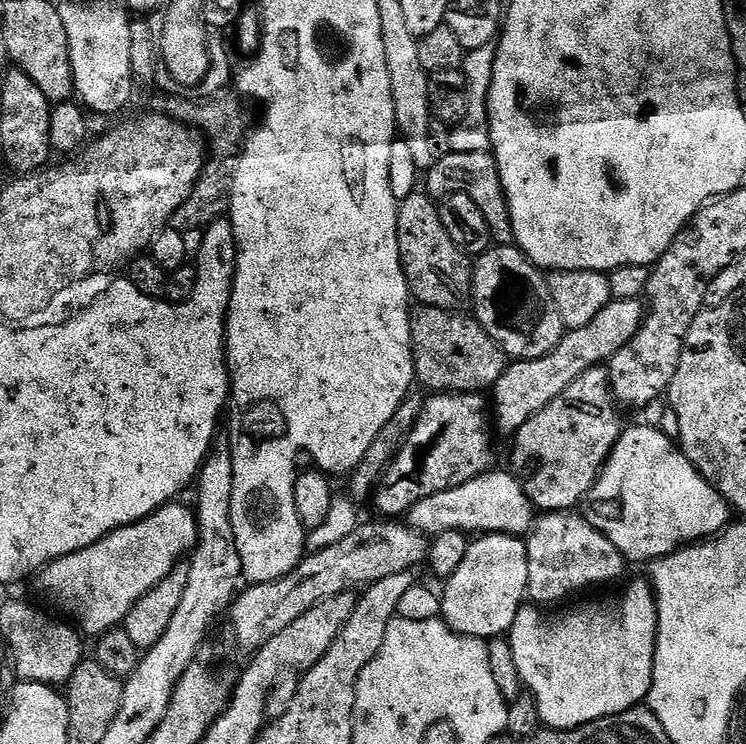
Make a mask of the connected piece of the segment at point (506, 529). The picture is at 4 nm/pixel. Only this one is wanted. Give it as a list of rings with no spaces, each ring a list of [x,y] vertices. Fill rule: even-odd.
[[[496,471],[483,472],[462,486],[442,490],[438,494],[430,494],[430,498],[418,502],[412,507],[412,511],[407,513],[407,527],[432,538],[439,536],[441,532],[523,537],[530,528],[528,498],[524,495],[521,481],[515,480],[511,476],[513,475],[511,471],[508,471],[509,473]]]

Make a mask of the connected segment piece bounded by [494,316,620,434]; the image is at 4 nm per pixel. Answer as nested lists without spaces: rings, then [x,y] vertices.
[[[594,317],[592,321],[586,326],[581,328],[573,328],[560,340],[560,345],[557,346],[553,352],[545,351],[543,354],[537,355],[535,360],[518,360],[507,365],[504,369],[504,373],[498,378],[494,387],[494,393],[496,393],[496,420],[494,416],[494,424],[501,428],[502,431],[508,432],[508,434],[516,433],[527,420],[535,414],[540,412],[550,402],[554,402],[564,394],[564,391],[570,387],[575,380],[581,379],[585,374],[591,370],[595,364],[603,365],[605,362],[612,359],[613,353],[617,352],[620,347],[614,342],[618,340],[610,340],[606,334],[606,324],[604,324],[606,318]]]

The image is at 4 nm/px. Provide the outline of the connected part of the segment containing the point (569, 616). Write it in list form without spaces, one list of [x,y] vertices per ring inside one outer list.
[[[632,584],[624,592],[624,601],[620,604],[620,612],[607,612],[604,608],[591,608],[584,604],[581,608],[572,608],[569,612],[556,610],[553,616],[543,616],[541,609],[536,606],[521,607],[520,612],[514,618],[512,629],[506,633],[506,643],[511,648],[510,664],[516,667],[516,672],[520,675],[520,680],[529,688],[531,699],[540,696],[540,701],[534,704],[534,708],[544,708],[544,716],[552,720],[552,728],[555,724],[571,724],[573,728],[581,728],[584,724],[589,724],[595,720],[607,720],[609,718],[623,717],[623,712],[628,712],[640,699],[644,700],[649,695],[648,688],[652,685],[652,654],[656,641],[656,610],[654,607],[654,596],[649,585]]]

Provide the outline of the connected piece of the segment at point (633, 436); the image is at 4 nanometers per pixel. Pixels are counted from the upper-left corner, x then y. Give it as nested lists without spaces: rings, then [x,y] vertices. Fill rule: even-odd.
[[[628,428],[621,431],[596,480],[586,497],[586,519],[596,531],[601,532],[617,552],[629,561],[655,562],[662,556],[671,556],[681,546],[711,538],[727,529],[730,505],[686,459],[675,443],[668,441],[664,432],[656,428]]]

